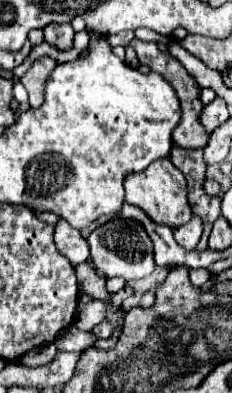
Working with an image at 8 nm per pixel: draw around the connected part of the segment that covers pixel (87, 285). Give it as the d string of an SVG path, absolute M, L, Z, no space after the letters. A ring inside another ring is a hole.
M81 263L79 267L75 267L75 273L83 293L89 293L93 299L103 299L103 301L109 299L109 293L105 289L105 277L95 273L87 263Z

